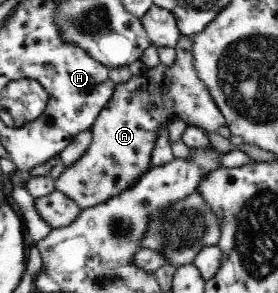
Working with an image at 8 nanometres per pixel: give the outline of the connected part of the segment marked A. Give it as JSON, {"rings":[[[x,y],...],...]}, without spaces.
{"rings":[[[181,36],[177,43],[176,60],[172,66],[157,65],[145,72],[133,77],[122,84],[116,84],[111,99],[108,101],[97,119],[91,126],[92,142],[84,154],[70,167],[63,170],[59,179],[54,182],[57,190],[61,191],[69,199],[82,209],[99,205],[125,191],[134,180],[146,174],[151,169],[151,151],[157,141],[157,132],[160,127],[166,127],[173,117],[181,117],[187,126],[195,126],[203,130],[217,132],[219,127],[226,125],[226,119],[217,107],[215,100],[211,97],[205,84],[199,79],[194,66],[192,56],[192,37]]]}

